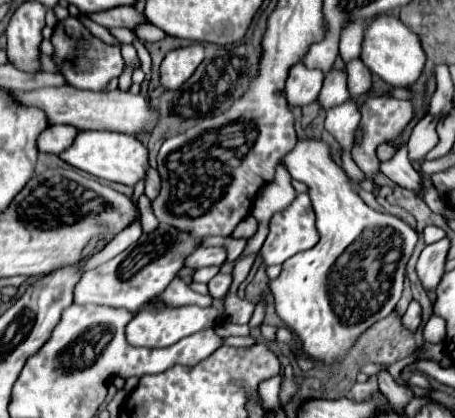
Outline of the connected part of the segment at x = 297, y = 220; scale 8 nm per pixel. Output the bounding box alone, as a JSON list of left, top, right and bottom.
[261,194,319,266]

